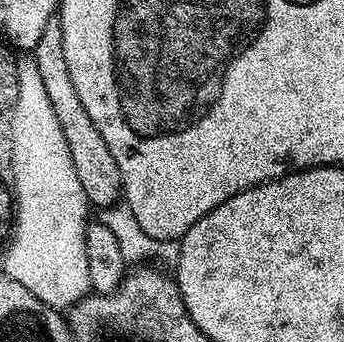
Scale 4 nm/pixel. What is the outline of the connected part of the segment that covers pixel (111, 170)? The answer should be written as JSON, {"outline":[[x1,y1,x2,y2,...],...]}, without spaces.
{"outline":[[55,16,44,24,44,32,40,32,40,40,36,40,36,48,32,52,34,63,40,68,44,88,48,91,48,100,52,100,52,108,56,118,64,128,64,140,68,140,68,152,72,156,72,164,76,168,76,176,80,179,80,188,84,188,84,196,91,207,103,208,116,206,123,197,120,168,116,168,116,160,104,144,104,136,96,132,96,124,92,124,92,116,80,104,80,96,76,96,76,86,72,84,72,74,68,72,68,60,64,57,64,28,61,17]]}

